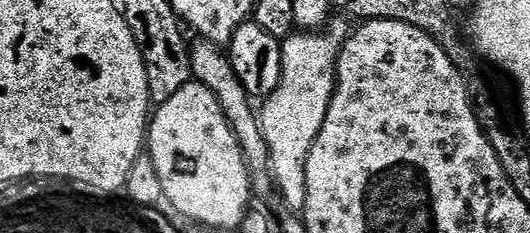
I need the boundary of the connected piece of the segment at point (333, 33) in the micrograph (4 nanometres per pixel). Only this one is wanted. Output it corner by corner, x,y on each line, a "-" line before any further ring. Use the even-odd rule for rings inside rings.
334,23
318,33
293,33
282,40
281,85
261,103
263,136
271,154
273,183
288,203
284,204
295,213
302,212
305,205
305,165
309,149
321,125
325,125
325,113
335,92
339,51
345,42
345,30
341,24

